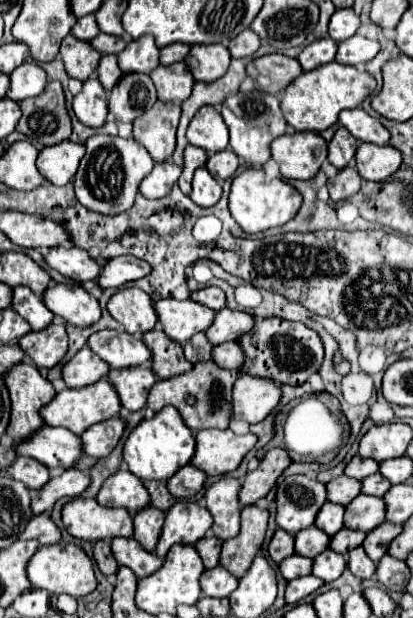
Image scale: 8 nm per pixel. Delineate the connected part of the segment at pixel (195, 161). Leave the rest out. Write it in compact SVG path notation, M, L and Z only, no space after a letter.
M188 145L184 151L184 167L182 167L182 175L178 179L178 185L182 189L184 195L190 195L190 183L192 183L192 175L198 167L202 167L206 163L208 155L204 149L196 147L196 145Z

